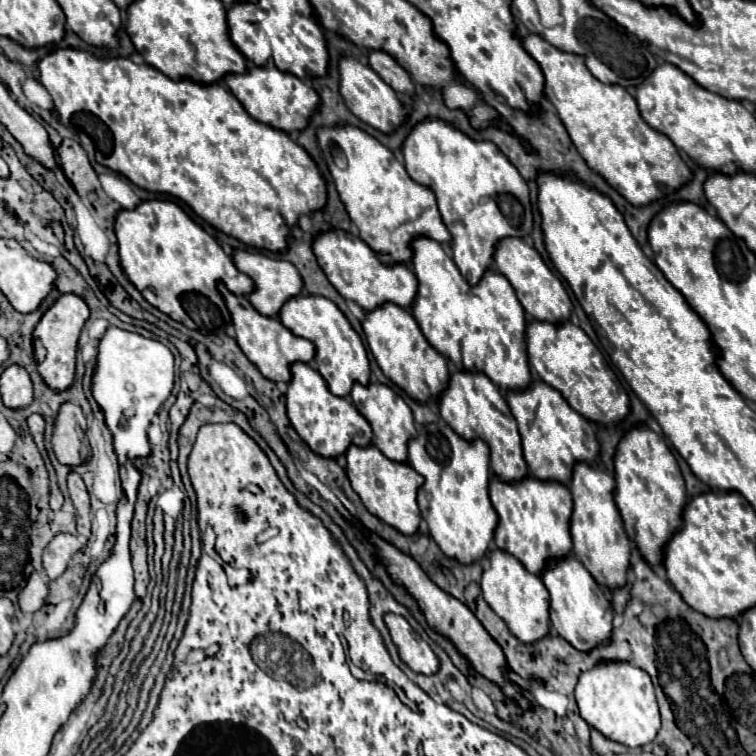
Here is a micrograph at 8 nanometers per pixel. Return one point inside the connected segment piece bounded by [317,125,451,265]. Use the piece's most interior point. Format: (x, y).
(389, 210)

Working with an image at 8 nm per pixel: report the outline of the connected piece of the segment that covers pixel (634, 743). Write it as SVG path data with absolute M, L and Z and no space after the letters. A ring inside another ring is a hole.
M601 663L579 677L575 699L581 717L589 727L603 733L607 739L623 743L631 749L651 743L659 731L659 709L649 675L631 663Z

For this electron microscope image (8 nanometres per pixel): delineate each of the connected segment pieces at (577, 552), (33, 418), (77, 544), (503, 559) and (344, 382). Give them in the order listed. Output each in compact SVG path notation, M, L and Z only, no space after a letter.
M587 463L575 465L573 479L569 483L569 491L573 495L573 515L571 515L571 537L573 537L573 555L585 565L585 569L593 575L593 579L599 585L605 585L609 591L617 591L627 585L627 569L631 559L631 541L625 535L625 529L621 527L621 515L617 515L615 505L615 481L601 469Z
M33 413L33 415L27 417L27 425L29 425L29 431L31 431L31 435L33 435L37 447L39 447L41 453L43 453L43 429L45 429L43 417L37 415L37 413Z
M59 533L43 551L43 567L49 579L57 579L69 565L71 557L83 547L83 539L71 533Z
M505 551L489 553L491 567L483 571L481 589L487 605L507 623L509 631L523 643L535 643L549 635L549 593L541 583L541 577L529 573L513 555Z
M299 295L289 299L279 315L279 321L297 337L309 339L315 345L315 367L323 375L323 379L329 383L329 389L337 397L347 397L355 383L369 385L371 369L367 359L367 349L357 335L357 331L351 327L347 317L339 311L339 307L319 295Z

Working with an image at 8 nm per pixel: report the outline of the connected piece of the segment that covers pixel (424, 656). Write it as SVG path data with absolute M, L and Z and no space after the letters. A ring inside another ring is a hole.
M387 613L383 615L383 621L403 663L407 663L415 673L423 675L437 671L437 657L433 655L431 647L411 629L411 625L401 615Z

